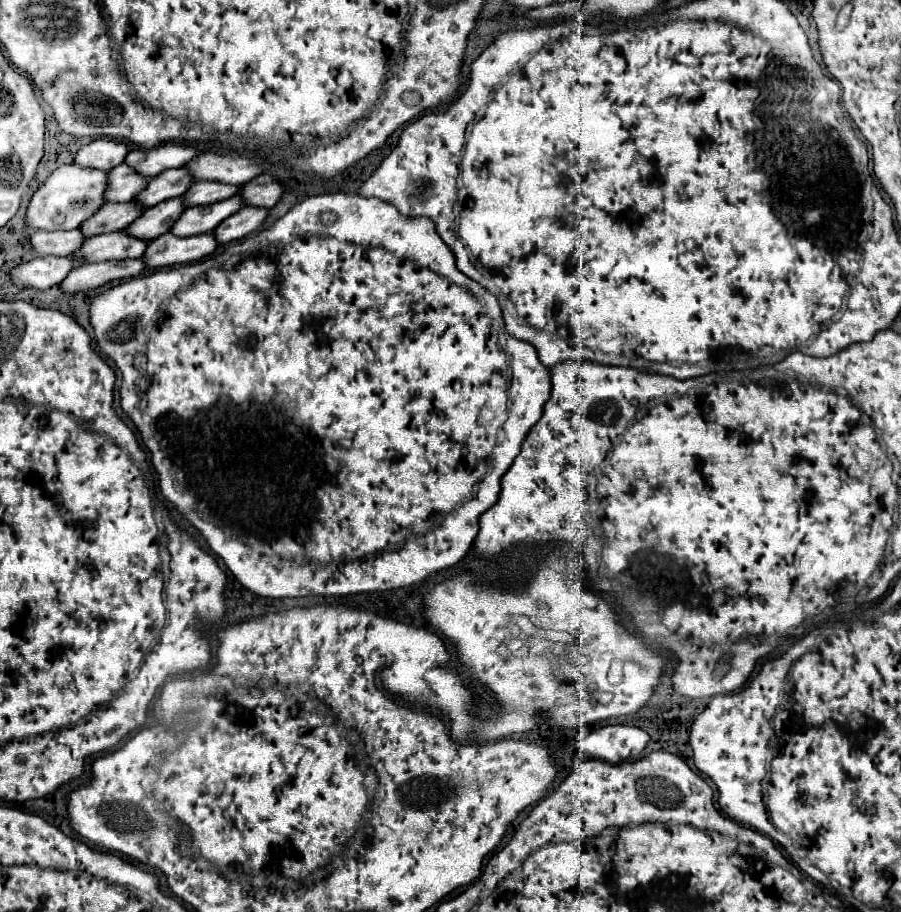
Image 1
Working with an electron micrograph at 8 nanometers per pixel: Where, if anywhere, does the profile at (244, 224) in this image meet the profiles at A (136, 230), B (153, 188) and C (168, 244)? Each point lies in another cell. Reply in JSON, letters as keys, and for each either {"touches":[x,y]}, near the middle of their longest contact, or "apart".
{"A":"apart","B":"apart","C":{"touches":[214,238]}}

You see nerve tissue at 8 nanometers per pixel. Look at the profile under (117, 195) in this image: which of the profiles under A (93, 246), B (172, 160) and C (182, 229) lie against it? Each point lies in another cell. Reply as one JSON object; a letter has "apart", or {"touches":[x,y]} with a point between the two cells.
{"A":"apart","B":{"touches":[135,171]},"C":"apart"}

